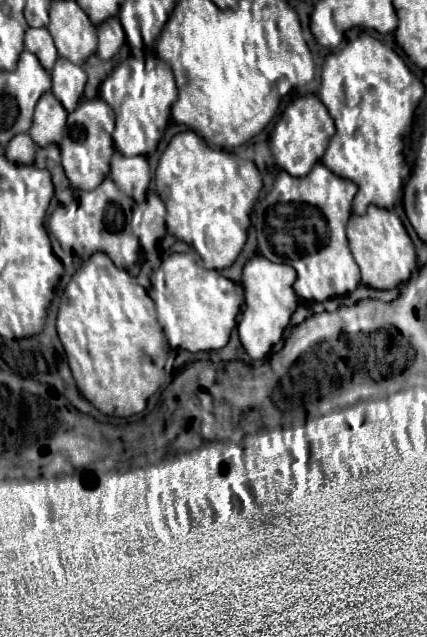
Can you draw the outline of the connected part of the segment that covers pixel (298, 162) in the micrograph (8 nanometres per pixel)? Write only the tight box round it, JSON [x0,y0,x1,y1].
[269,94,335,176]

